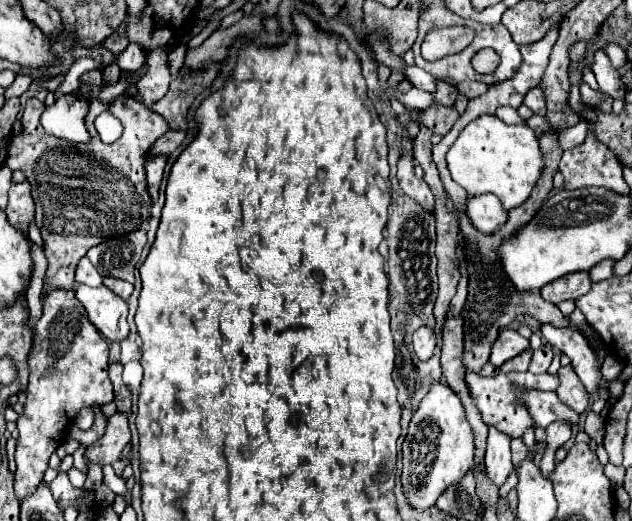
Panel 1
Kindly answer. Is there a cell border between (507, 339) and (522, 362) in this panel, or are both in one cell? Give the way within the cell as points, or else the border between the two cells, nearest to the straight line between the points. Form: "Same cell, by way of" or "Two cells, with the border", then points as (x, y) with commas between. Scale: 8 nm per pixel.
Two cells, with the border (500, 367), (503, 366), (508, 360), (514, 358), (514, 356), (519, 356), (522, 352), (524, 352), (524, 350), (529, 349)

